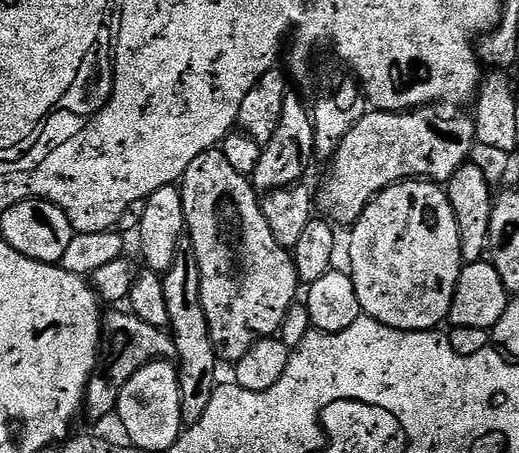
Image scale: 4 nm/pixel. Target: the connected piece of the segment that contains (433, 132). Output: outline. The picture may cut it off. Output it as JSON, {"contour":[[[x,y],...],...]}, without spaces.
{"contour":[[[435,106],[417,107],[411,111],[378,111],[369,110],[346,133],[344,140],[338,145],[336,154],[327,164],[328,176],[324,179],[320,191],[315,192],[314,203],[319,214],[333,224],[351,225],[359,221],[366,205],[370,205],[372,198],[382,193],[395,183],[402,183],[406,179],[427,179],[441,185],[447,184],[448,180],[458,173],[461,165],[469,162],[472,147],[477,146],[476,121],[471,114],[452,115],[447,119],[444,115],[436,112]]]}

